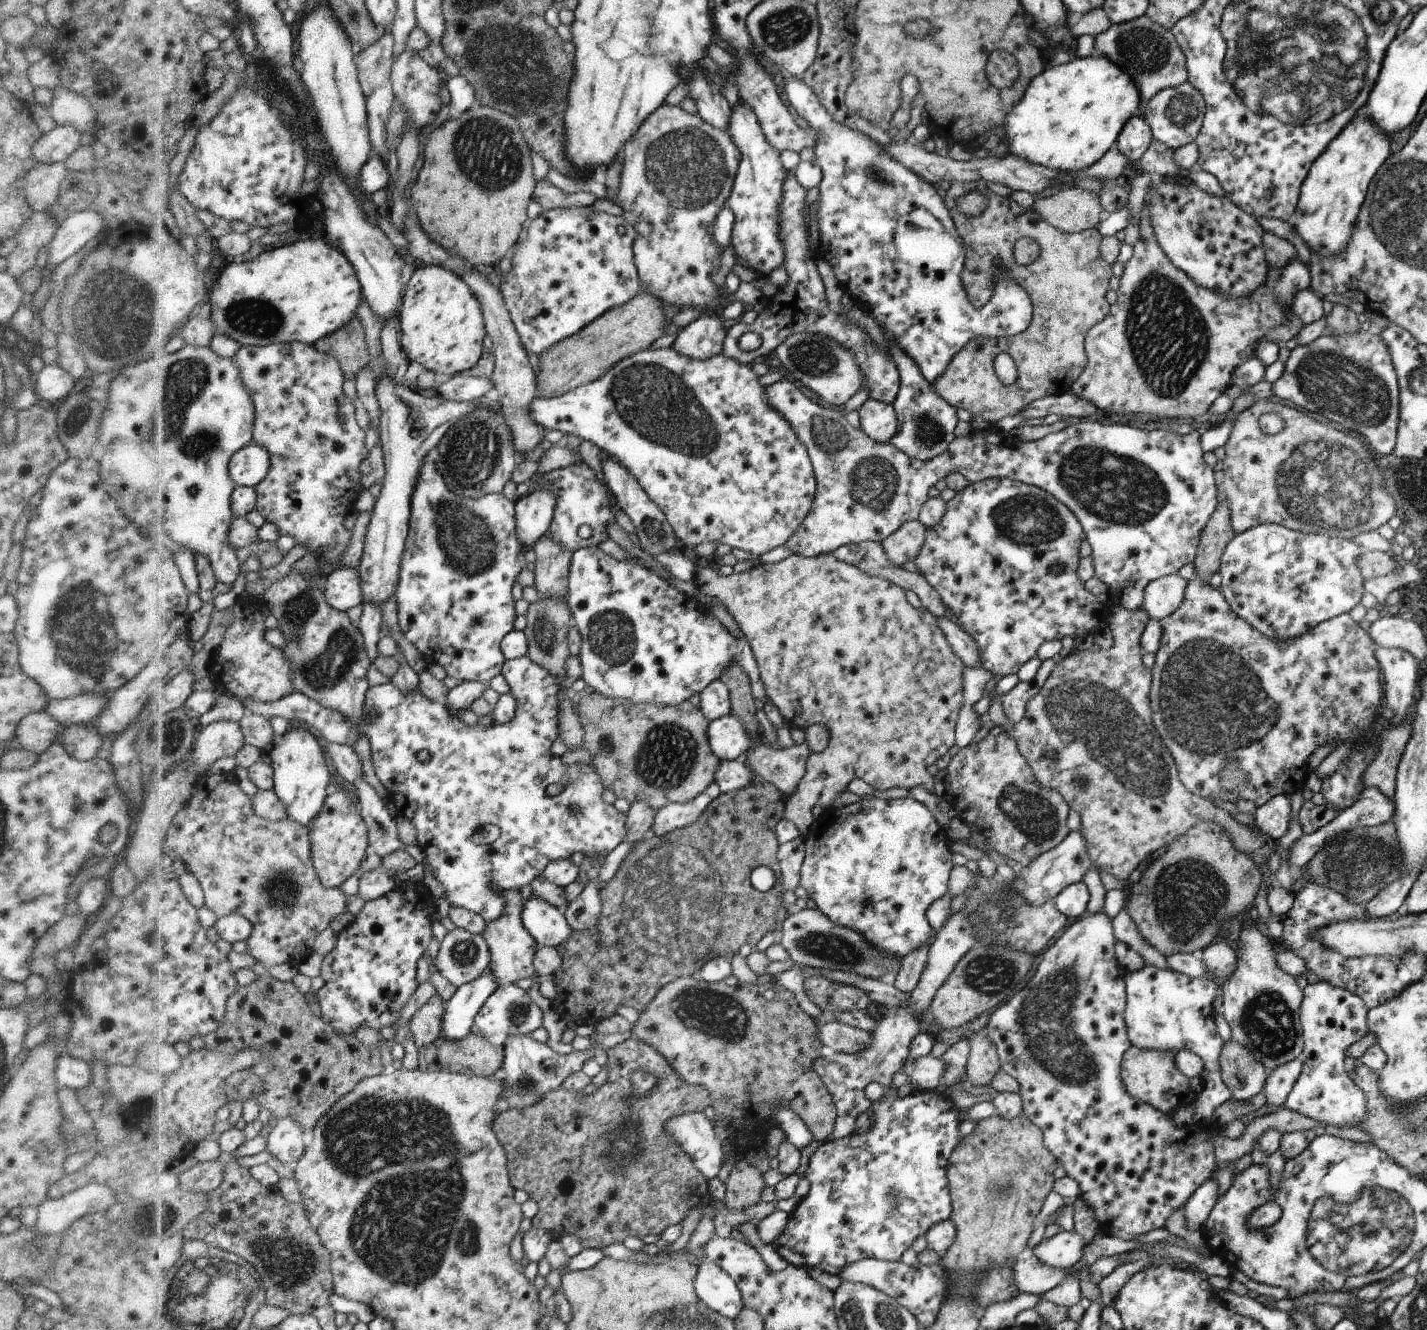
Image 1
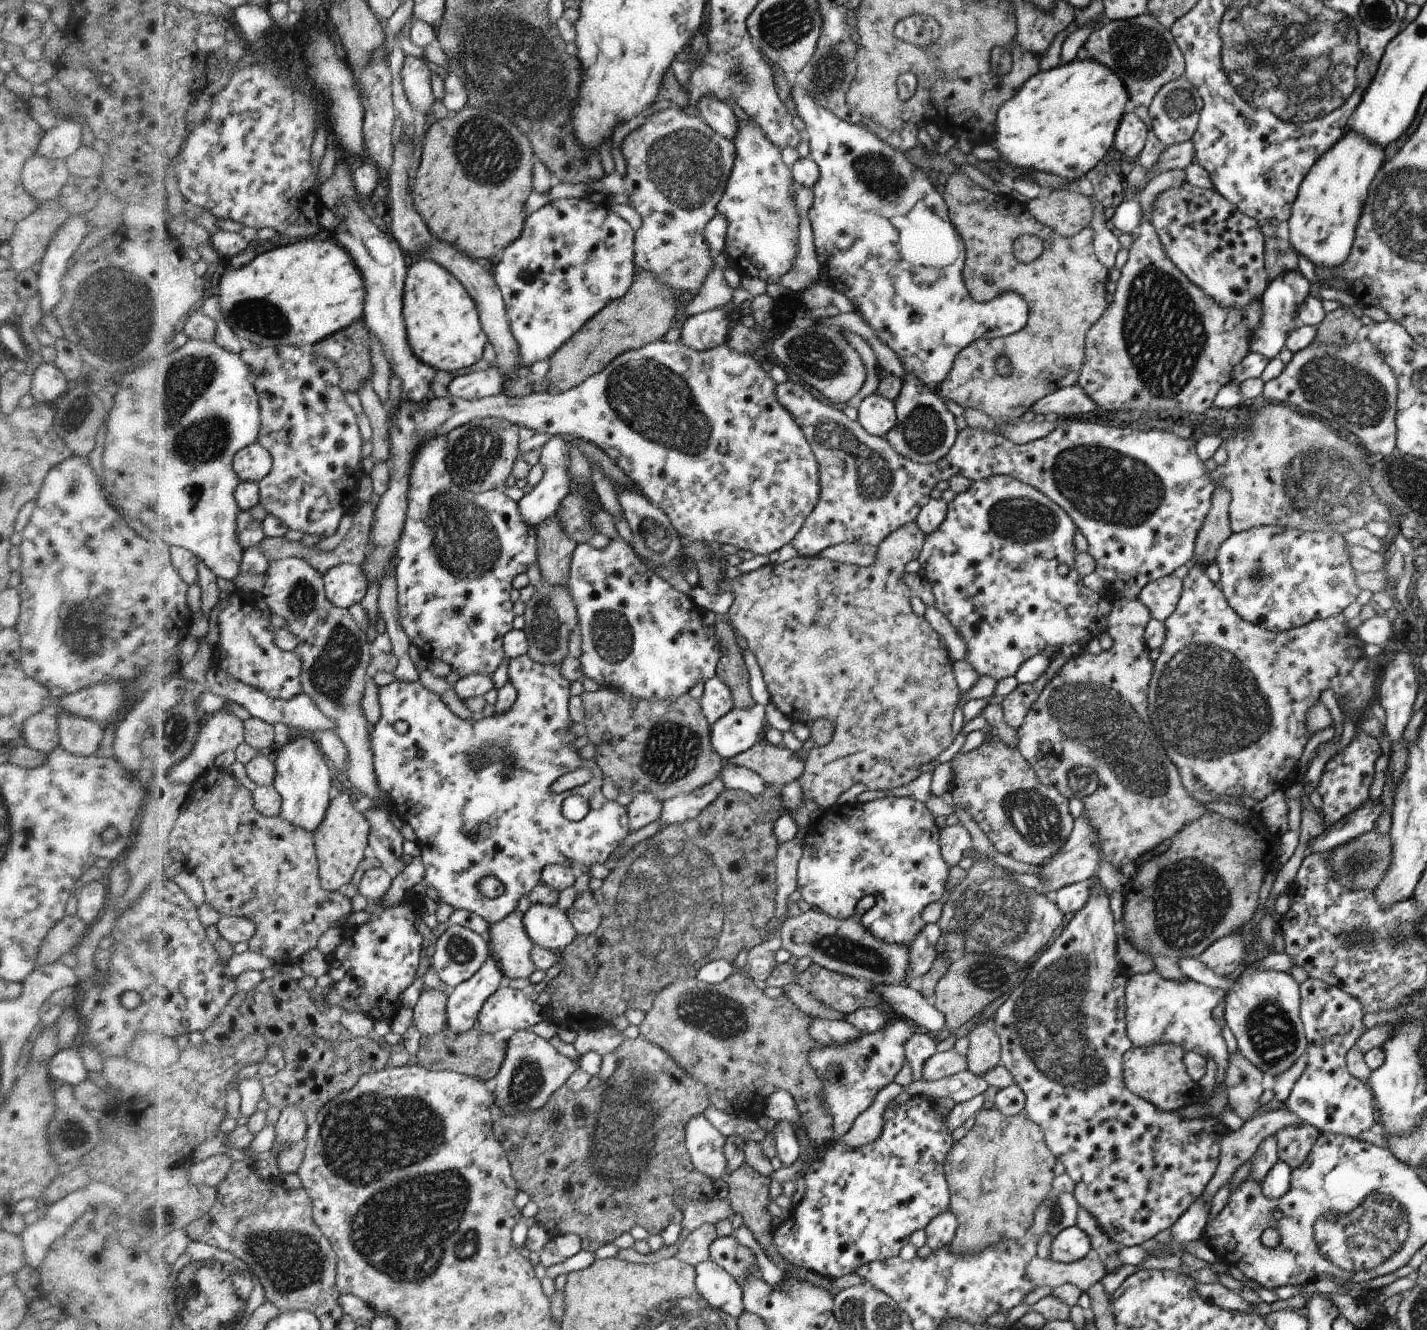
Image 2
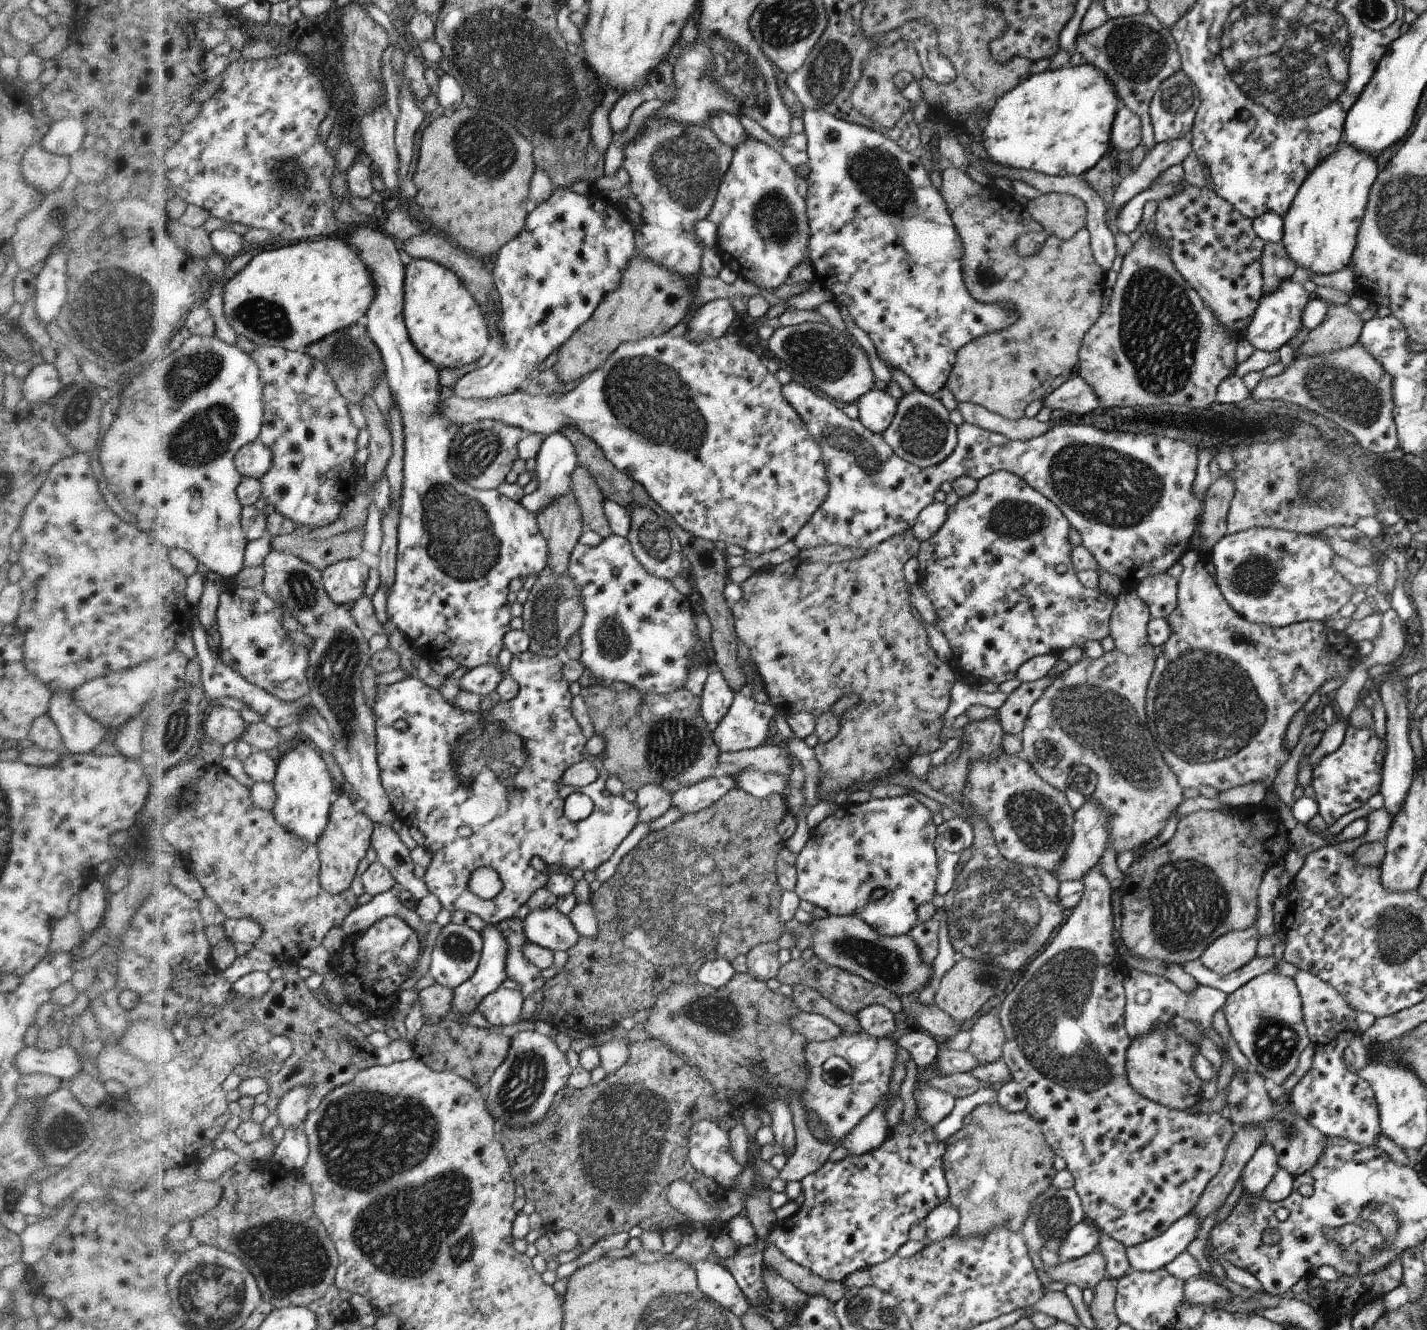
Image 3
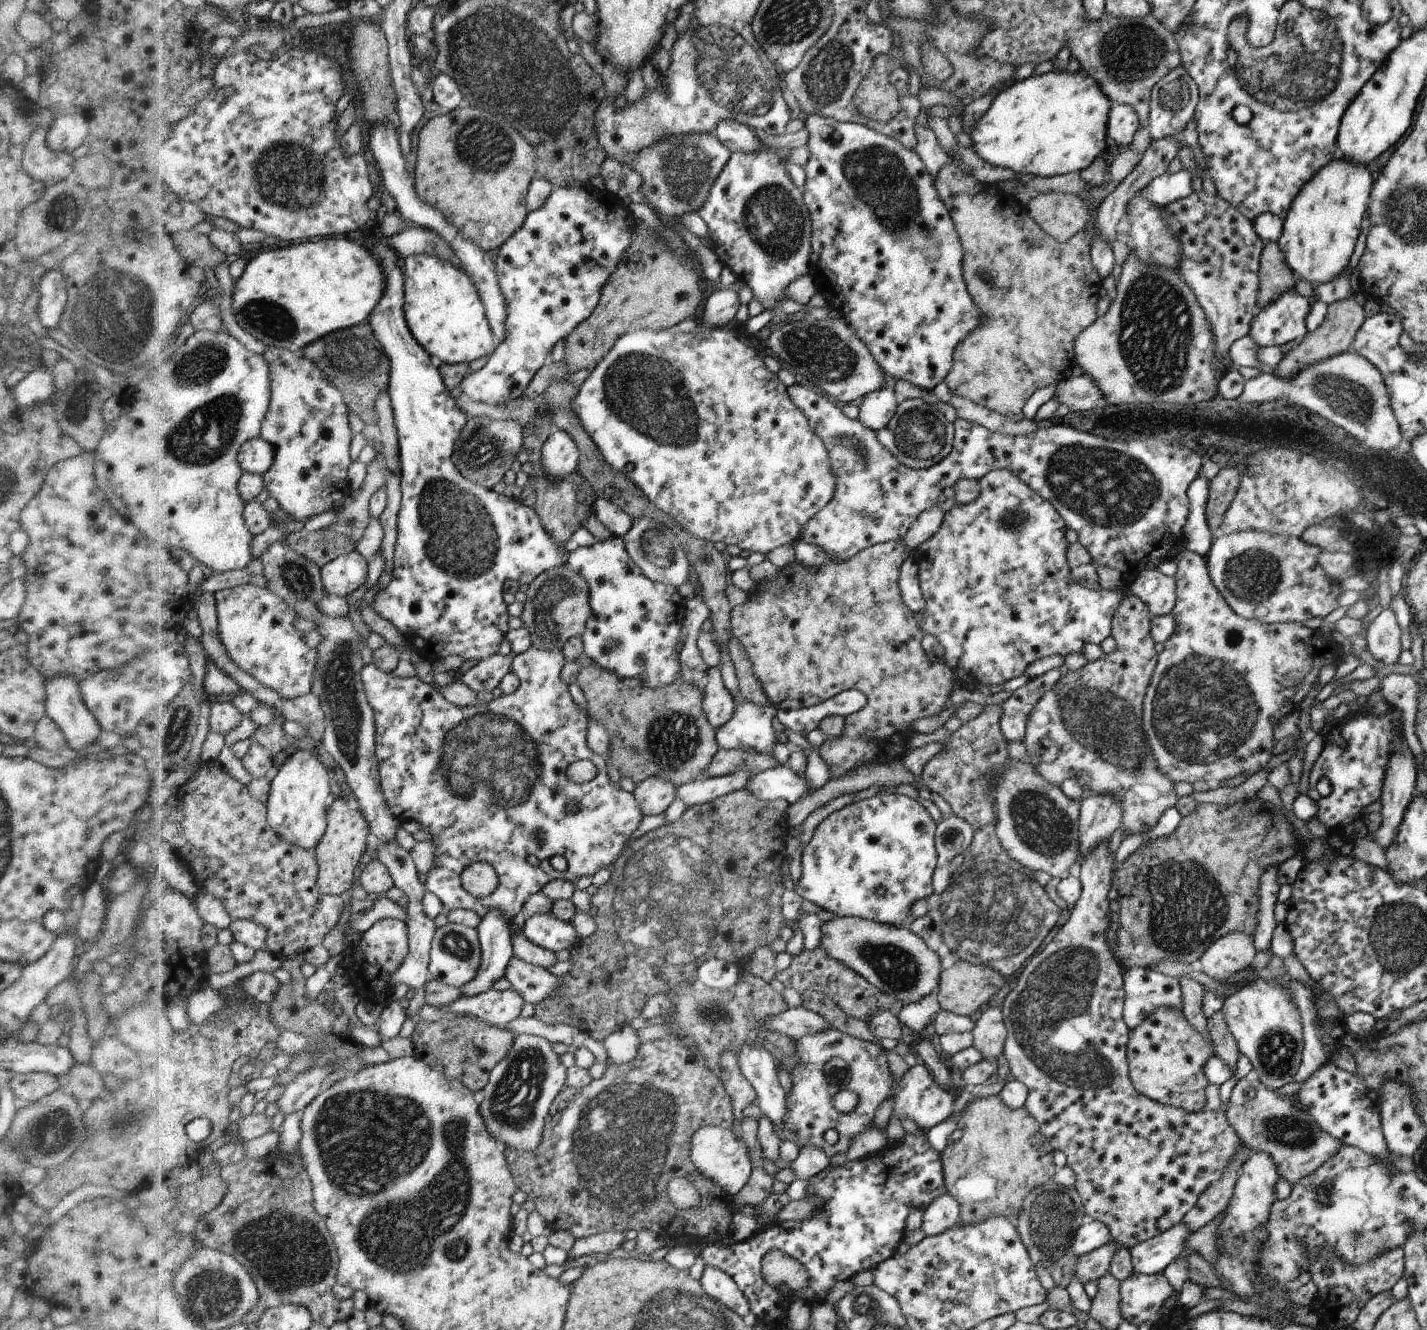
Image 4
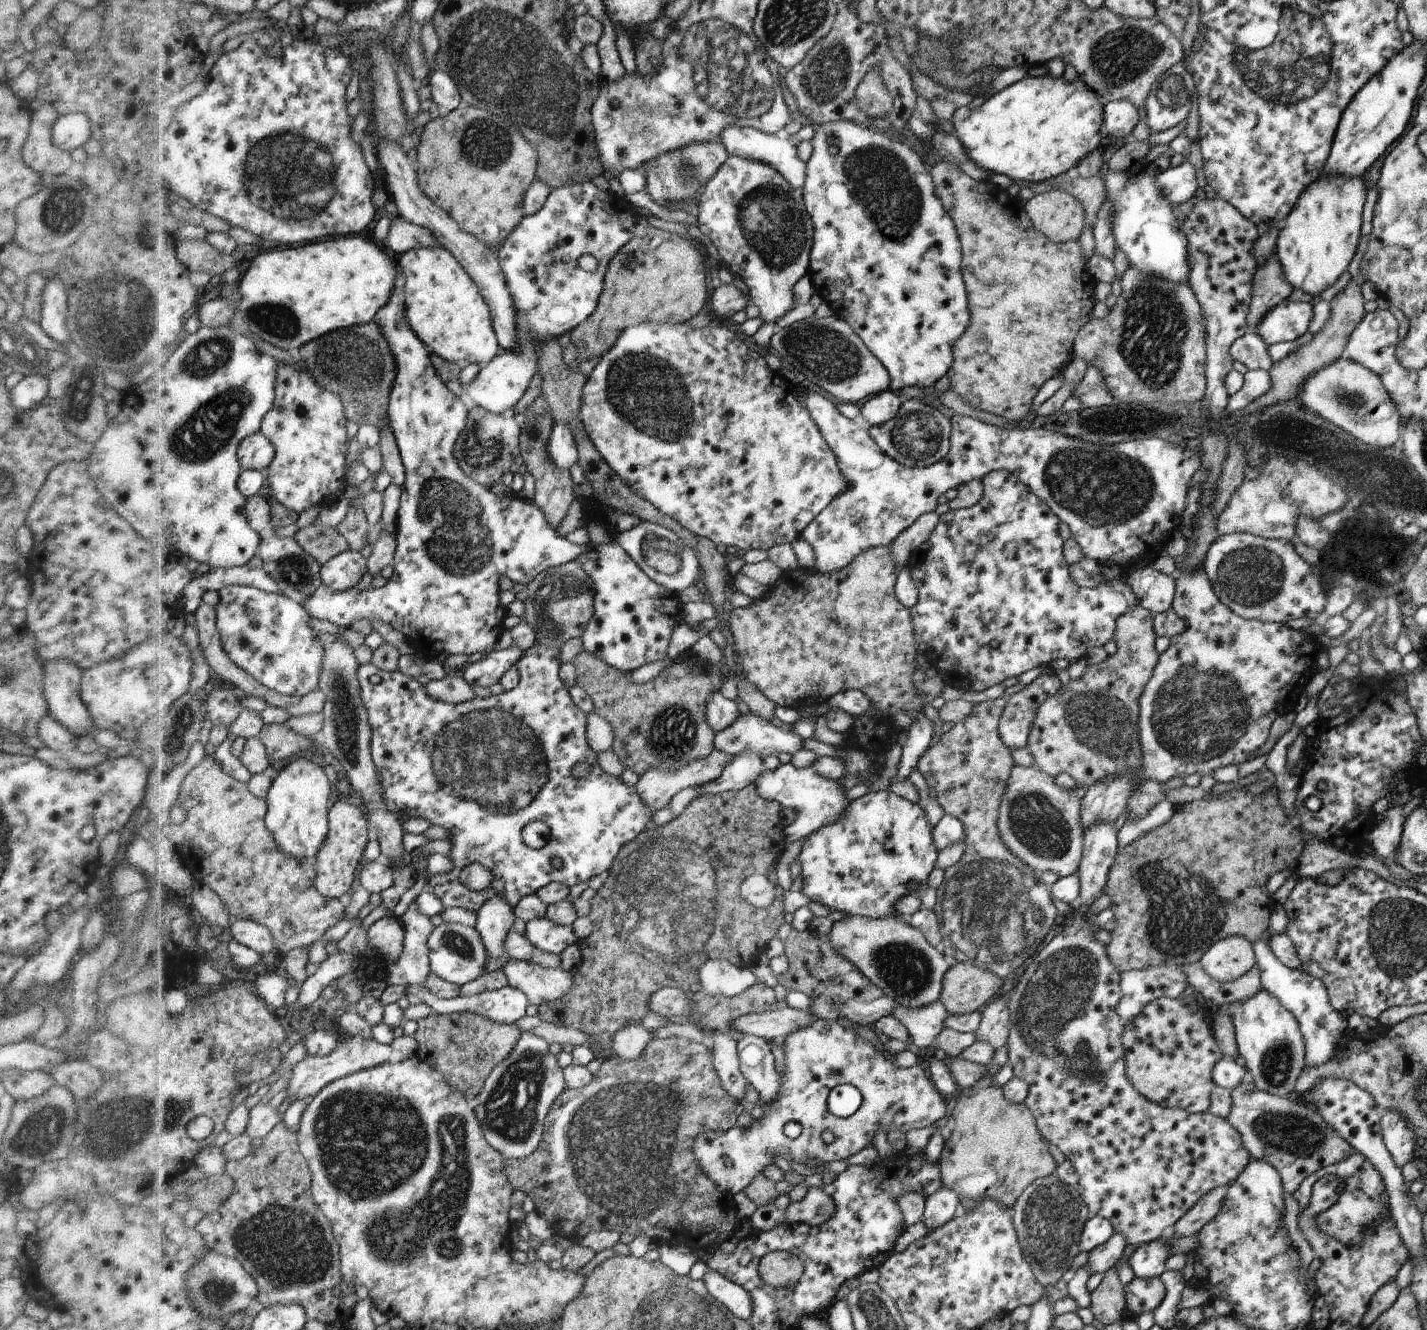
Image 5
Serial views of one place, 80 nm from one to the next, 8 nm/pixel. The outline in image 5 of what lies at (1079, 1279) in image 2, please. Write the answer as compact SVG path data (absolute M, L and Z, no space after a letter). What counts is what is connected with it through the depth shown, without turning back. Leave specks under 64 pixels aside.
M1114 1233L1102 1246L1091 1250L1084 1268L1091 1275L1097 1272L1106 1272L1108 1269L1119 1265L1124 1259L1124 1252L1129 1251L1125 1236Z

